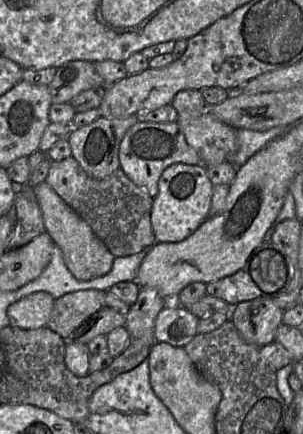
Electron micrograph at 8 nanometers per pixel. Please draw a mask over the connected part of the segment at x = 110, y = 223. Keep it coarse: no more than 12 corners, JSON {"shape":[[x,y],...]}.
{"shape":[[70,156],[45,182],[115,258],[157,242],[154,198],[121,168],[98,179]]}

